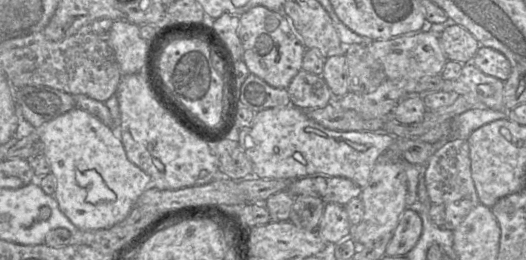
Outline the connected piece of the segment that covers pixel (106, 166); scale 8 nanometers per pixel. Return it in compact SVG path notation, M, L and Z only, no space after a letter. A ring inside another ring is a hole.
M78 107L54 118L40 128L39 136L42 141L42 152L48 159L51 173L56 178L54 197L61 212L79 230L90 231L109 229L121 223L136 205L137 199L151 185L151 177L134 165L126 156L121 139L112 127L108 127L97 117ZM95 170L100 174L106 186L115 194L116 199L107 203L90 203L86 200L86 189L78 184L76 176Z

